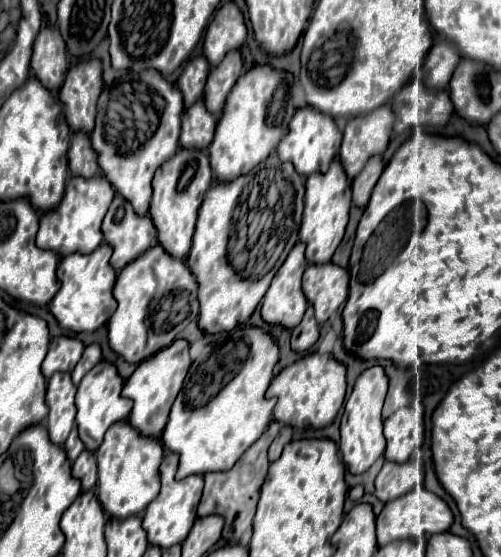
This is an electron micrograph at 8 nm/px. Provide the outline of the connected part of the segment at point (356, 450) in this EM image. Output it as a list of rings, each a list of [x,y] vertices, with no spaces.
[[[373,365],[357,377],[349,399],[345,401],[345,411],[343,411],[341,427],[339,427],[339,433],[341,433],[339,451],[343,455],[343,463],[349,467],[351,473],[367,471],[371,463],[385,451],[383,417],[381,417],[385,393],[387,393],[387,375],[381,365]]]

